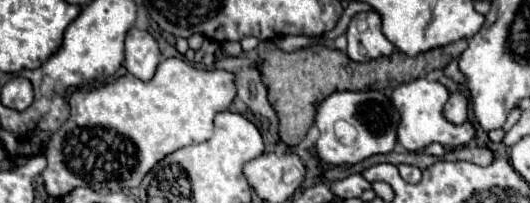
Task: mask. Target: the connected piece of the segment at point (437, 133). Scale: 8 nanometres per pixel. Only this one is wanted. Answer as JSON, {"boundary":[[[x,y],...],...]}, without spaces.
{"boundary":[[[415,79],[399,85],[391,93],[391,101],[395,109],[399,109],[401,113],[399,145],[403,145],[407,151],[419,151],[419,149],[425,149],[429,143],[441,143],[443,147],[459,147],[459,145],[471,143],[477,135],[475,125],[471,121],[465,121],[463,125],[453,125],[445,119],[443,107],[447,103],[447,97],[449,97],[449,91],[439,81]]]}

